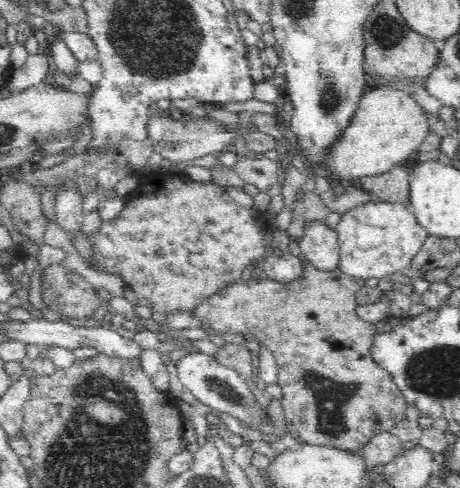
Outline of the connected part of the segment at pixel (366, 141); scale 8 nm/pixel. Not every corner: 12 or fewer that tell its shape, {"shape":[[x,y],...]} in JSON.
{"shape":[[370,87],[326,168],[347,184],[408,165],[430,134],[404,90]]}

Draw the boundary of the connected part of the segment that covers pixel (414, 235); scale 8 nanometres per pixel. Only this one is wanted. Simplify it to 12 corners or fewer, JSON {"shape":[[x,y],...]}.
{"shape":[[408,205],[348,210],[339,269],[379,280],[410,268],[430,236]]}

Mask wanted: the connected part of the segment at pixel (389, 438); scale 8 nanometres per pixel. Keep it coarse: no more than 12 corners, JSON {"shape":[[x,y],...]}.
{"shape":[[394,434],[374,436],[361,451],[365,470],[392,462],[404,450]]}

